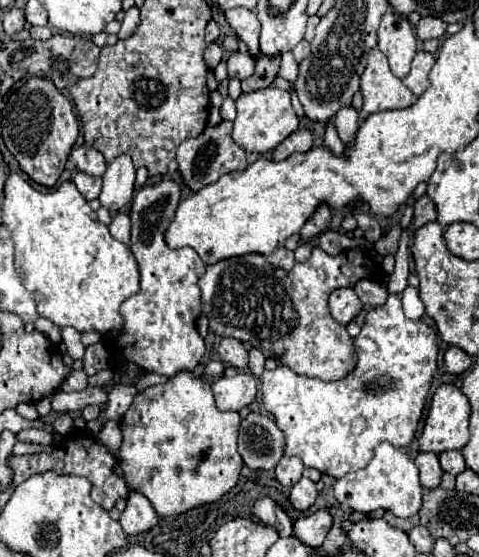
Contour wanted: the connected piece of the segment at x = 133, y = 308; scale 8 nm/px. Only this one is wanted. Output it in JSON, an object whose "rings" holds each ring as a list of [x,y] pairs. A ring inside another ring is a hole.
{"rings":[[[162,179],[154,185],[142,187],[132,201],[130,219],[132,219],[132,253],[140,267],[140,291],[126,299],[120,307],[120,315],[124,317],[124,333],[116,339],[116,353],[120,353],[120,361],[136,361],[144,371],[160,373],[164,377],[174,377],[180,371],[192,371],[206,347],[198,331],[194,329],[194,321],[200,315],[200,289],[198,289],[198,277],[204,273],[206,265],[198,257],[194,249],[170,249],[164,243],[164,231],[168,229],[174,211],[180,203],[180,185],[172,179]]]}

